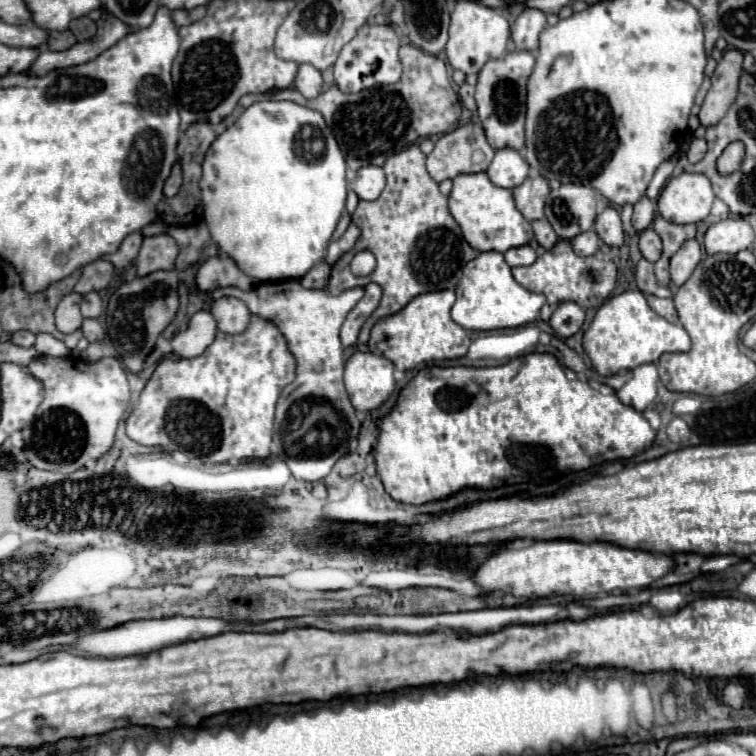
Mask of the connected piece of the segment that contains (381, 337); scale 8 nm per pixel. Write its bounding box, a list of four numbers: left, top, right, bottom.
[369,290,471,370]

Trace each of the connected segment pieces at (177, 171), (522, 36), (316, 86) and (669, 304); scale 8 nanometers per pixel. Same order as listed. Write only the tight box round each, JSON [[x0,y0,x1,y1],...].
[[163,164,181,198],[511,8,547,52],[295,64,323,98],[647,294,679,324]]

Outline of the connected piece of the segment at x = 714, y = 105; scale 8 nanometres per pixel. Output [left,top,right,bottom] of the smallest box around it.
[699,48,743,128]

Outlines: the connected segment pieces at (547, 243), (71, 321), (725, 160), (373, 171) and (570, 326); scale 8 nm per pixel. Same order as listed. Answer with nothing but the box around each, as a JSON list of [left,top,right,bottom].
[[531,218,559,250],[55,294,83,334],[717,142,745,176],[351,164,385,200],[549,302,585,338]]

